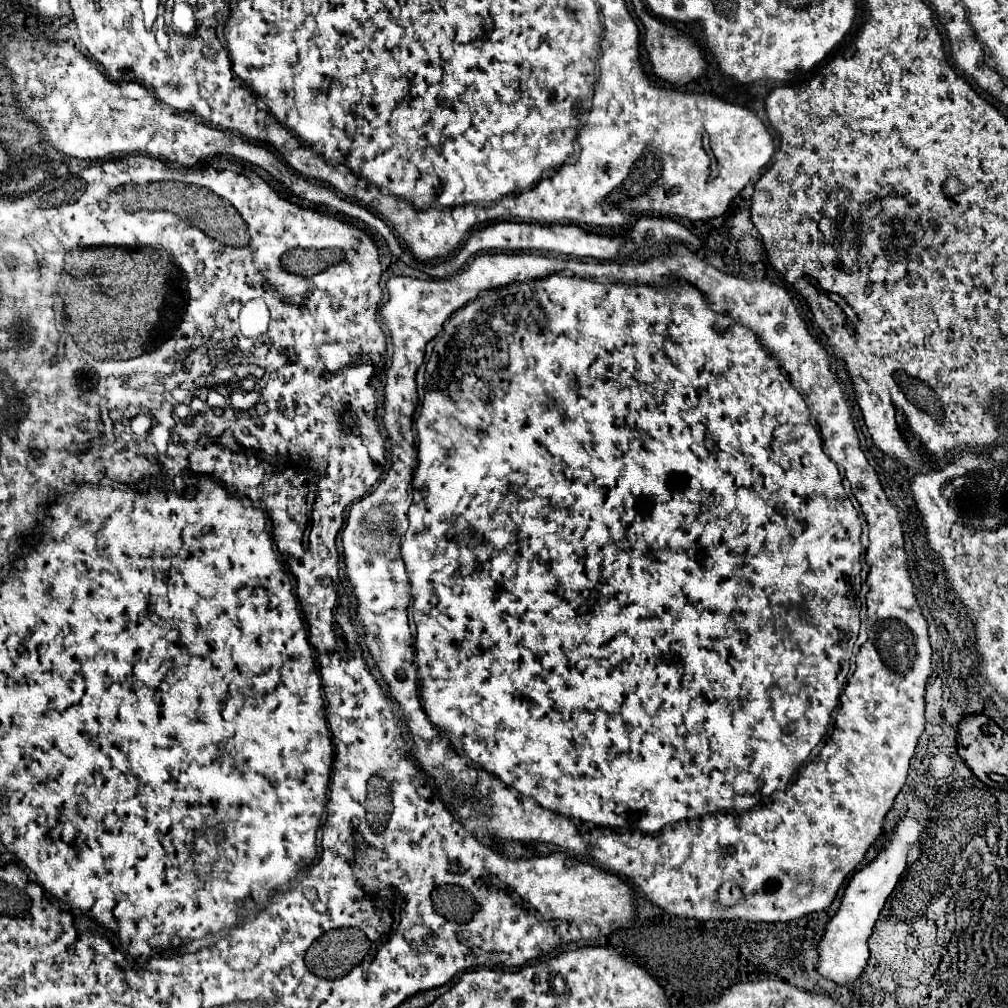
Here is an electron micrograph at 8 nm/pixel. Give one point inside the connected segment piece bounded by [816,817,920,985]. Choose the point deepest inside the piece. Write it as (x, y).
(843, 951)

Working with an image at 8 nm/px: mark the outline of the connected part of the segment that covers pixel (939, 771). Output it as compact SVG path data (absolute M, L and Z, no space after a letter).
M942 749L938 751L932 759L930 759L930 771L928 771L934 779L942 779L942 777L948 777L952 775L952 759L950 755Z

